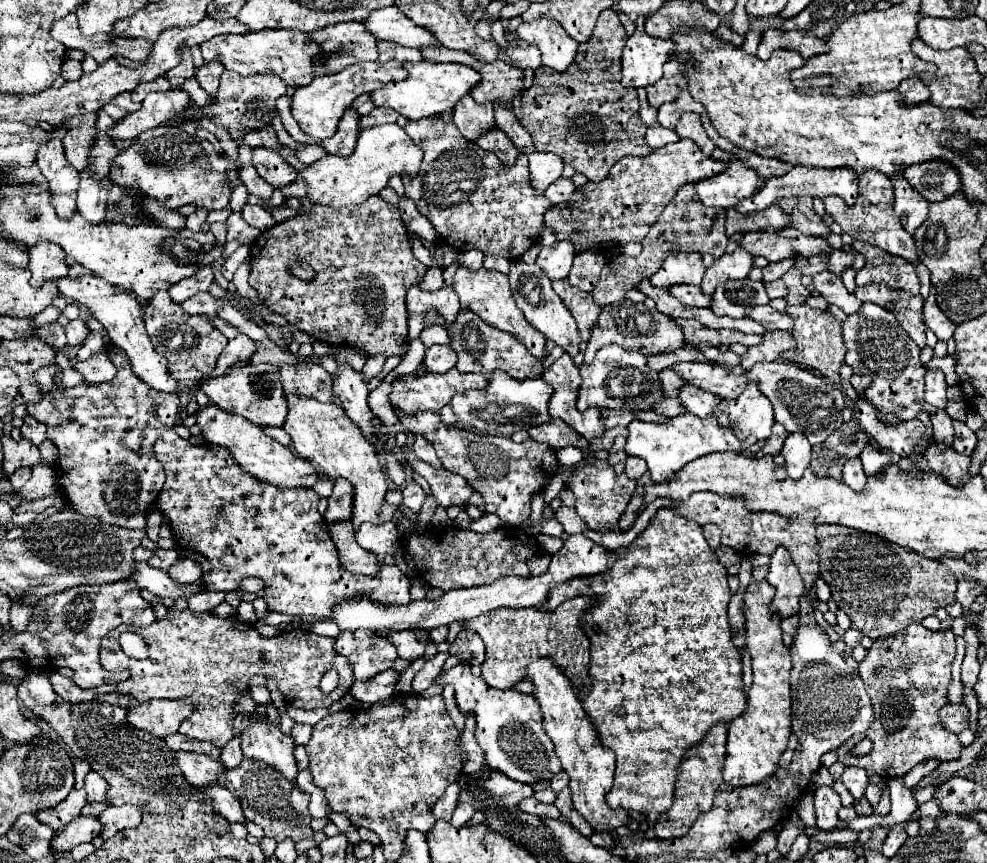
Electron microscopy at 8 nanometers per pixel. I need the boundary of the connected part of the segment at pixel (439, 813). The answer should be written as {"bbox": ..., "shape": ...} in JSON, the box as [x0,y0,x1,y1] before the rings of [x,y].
{"bbox":[433,782,461,820],"shape":[[[457,782],[449,784],[449,788],[445,790],[445,794],[437,800],[437,804],[433,806],[433,816],[435,820],[451,820],[453,816],[453,810],[457,806],[457,800],[459,800],[459,794],[461,794],[461,786]]]}

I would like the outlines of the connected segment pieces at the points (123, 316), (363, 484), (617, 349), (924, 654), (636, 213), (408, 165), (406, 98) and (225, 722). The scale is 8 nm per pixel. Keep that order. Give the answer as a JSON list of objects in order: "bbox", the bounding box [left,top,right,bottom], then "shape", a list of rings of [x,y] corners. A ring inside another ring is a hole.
[{"bbox":[57,264,179,394],"shape":[[[75,264],[69,268],[69,274],[61,280],[57,280],[59,292],[65,298],[71,298],[73,302],[85,306],[107,330],[107,336],[111,338],[111,342],[117,348],[123,348],[131,360],[133,372],[151,388],[159,390],[159,392],[175,392],[179,394],[179,384],[177,380],[173,380],[167,372],[167,360],[165,356],[157,354],[147,332],[145,332],[145,324],[143,324],[143,308],[139,304],[139,300],[135,296],[131,296],[127,290],[121,290],[113,284],[107,284],[105,280],[97,280],[97,276],[93,276],[87,268],[81,268],[81,264]]]},{"bbox":[285,394,389,528],"shape":[[[289,394],[289,416],[285,422],[285,432],[293,440],[293,448],[299,458],[321,466],[321,472],[331,480],[347,478],[355,488],[353,502],[353,526],[359,528],[363,522],[379,524],[379,508],[385,504],[385,492],[389,478],[379,464],[379,454],[363,438],[357,426],[345,416],[343,408],[337,404],[323,404],[319,400],[309,400],[305,396]]]},{"bbox":[577,346,665,412],"shape":[[[605,346],[597,352],[593,364],[581,366],[583,386],[579,390],[577,408],[585,412],[587,408],[629,408],[629,410],[653,410],[657,402],[665,398],[661,380],[655,370],[647,366],[647,358],[641,352],[627,352],[621,346]]]},{"bbox":[839,624,961,778],"shape":[[[911,624],[901,632],[877,638],[873,646],[867,650],[865,660],[859,664],[859,676],[865,682],[867,694],[873,700],[875,710],[875,722],[867,730],[869,740],[873,742],[873,748],[865,756],[839,756],[839,762],[845,766],[859,766],[869,772],[869,776],[879,774],[883,778],[897,778],[905,776],[913,766],[919,762],[925,762],[927,758],[939,758],[945,760],[957,760],[961,754],[961,744],[955,734],[947,732],[939,724],[939,708],[947,704],[947,686],[951,682],[951,664],[957,652],[955,634],[951,630],[945,632],[931,632],[923,628],[921,624]]]},{"bbox":[545,140,725,254],"shape":[[[693,140],[667,144],[645,158],[627,156],[611,168],[605,180],[587,182],[583,188],[573,192],[571,202],[553,206],[545,214],[545,226],[553,228],[559,240],[573,242],[577,254],[585,250],[607,254],[623,244],[643,242],[649,228],[661,218],[665,206],[673,200],[681,186],[721,174],[725,168],[725,162],[705,156]]]},{"bbox":[299,124,423,206],"shape":[[[379,124],[371,128],[363,128],[357,140],[357,148],[351,156],[333,156],[325,154],[321,160],[307,166],[303,172],[299,172],[301,178],[305,178],[309,192],[307,196],[315,204],[325,206],[349,206],[349,204],[361,204],[369,196],[379,194],[391,176],[417,176],[419,166],[423,160],[423,150],[407,136],[407,132],[399,124]]]},{"bbox":[371,60,481,120],"shape":[[[422,60],[416,63],[405,62],[403,65],[408,72],[407,80],[387,82],[383,88],[379,88],[371,94],[371,100],[375,102],[375,106],[395,108],[407,120],[429,118],[429,116],[441,114],[449,108],[455,108],[455,104],[481,82],[479,72],[475,72],[469,66],[455,64],[455,62],[443,64],[443,62]]]},{"bbox":[117,608,353,748],"shape":[[[169,608],[165,620],[157,620],[147,628],[135,628],[135,632],[147,632],[149,658],[131,664],[129,680],[117,684],[119,692],[131,694],[139,702],[191,696],[195,710],[183,720],[179,732],[189,738],[213,742],[217,748],[223,748],[233,738],[233,702],[249,692],[249,678],[257,672],[275,676],[279,690],[287,696],[289,704],[303,710],[329,708],[333,702],[341,700],[353,684],[353,668],[345,656],[335,652],[335,638],[305,632],[301,628],[281,632],[275,638],[261,638],[253,624],[241,622],[239,618],[219,618],[211,612],[195,614],[189,608],[183,612]],[[331,668],[337,670],[339,684],[327,694],[321,692],[319,682]]]}]

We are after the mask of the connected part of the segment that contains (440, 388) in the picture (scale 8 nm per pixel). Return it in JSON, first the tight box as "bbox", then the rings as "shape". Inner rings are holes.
{"bbox":[389,368,491,414],"shape":[[[451,368],[445,374],[433,374],[427,372],[423,376],[411,374],[411,376],[403,376],[393,384],[393,392],[389,396],[391,404],[407,414],[415,414],[415,412],[425,412],[425,410],[441,410],[443,406],[447,406],[451,402],[451,398],[455,394],[467,392],[467,390],[481,390],[485,388],[485,384],[489,384],[491,374],[461,374],[457,368]]]}

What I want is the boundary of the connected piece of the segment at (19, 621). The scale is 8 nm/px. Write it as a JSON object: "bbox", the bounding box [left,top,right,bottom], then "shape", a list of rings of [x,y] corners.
{"bbox":[11,600,31,630],"shape":[[[15,600],[11,604],[11,626],[15,630],[23,630],[27,628],[29,622],[31,622],[31,606],[25,604],[23,600]]]}

